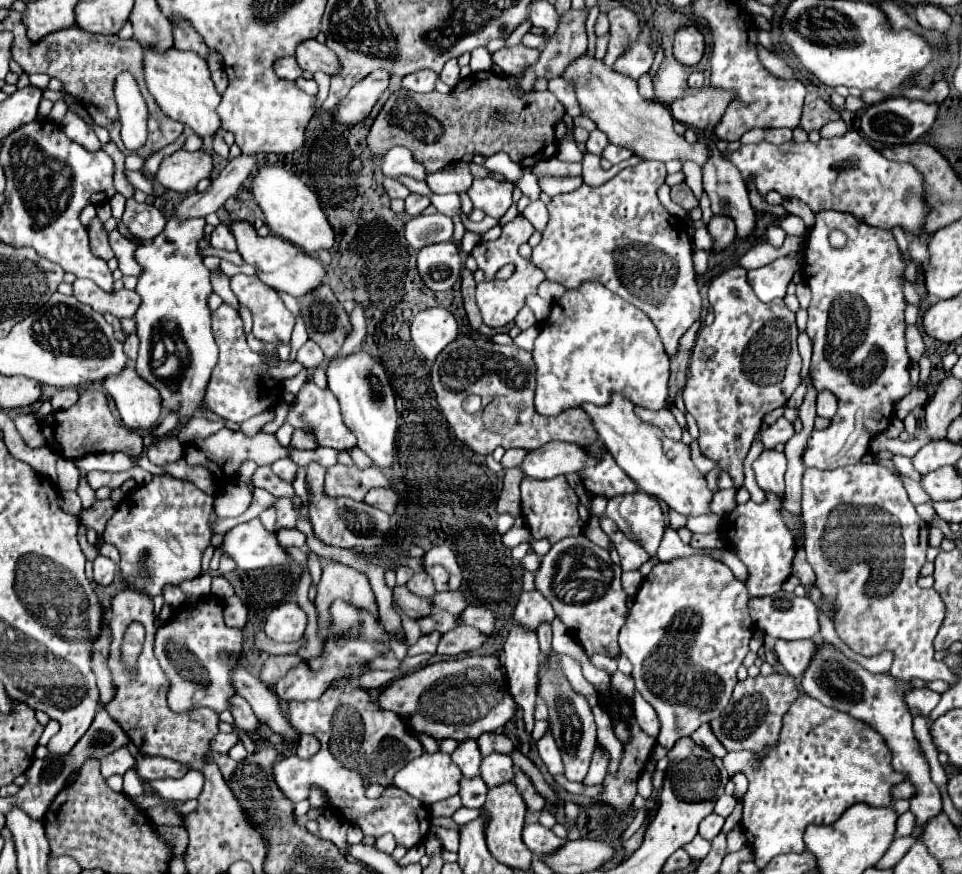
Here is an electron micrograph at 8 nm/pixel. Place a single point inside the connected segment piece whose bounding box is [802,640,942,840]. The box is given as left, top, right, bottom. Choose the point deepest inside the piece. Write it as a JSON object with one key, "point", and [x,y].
{"point":[878,699]}

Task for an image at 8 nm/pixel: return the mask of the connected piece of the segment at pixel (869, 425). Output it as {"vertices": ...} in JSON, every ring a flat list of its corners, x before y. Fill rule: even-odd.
{"vertices":[[824,210,816,214,816,224,804,238,804,264,802,276,812,290,812,302,808,306,808,336,814,344,812,354,812,378,816,390,830,390,838,398,838,412,826,430,812,430,808,436,808,448,804,450,806,468,834,470,848,464,858,464,868,452,868,440,884,432,894,414,894,402,906,396,910,386,910,356,904,342,904,308,906,300,902,294,904,262,894,236,888,230,872,228,854,216,836,210],[842,230,846,234,846,246,830,246,830,232]]}

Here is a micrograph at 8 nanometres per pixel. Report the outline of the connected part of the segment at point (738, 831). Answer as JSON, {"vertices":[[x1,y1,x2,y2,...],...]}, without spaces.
{"vertices":[[734,828,732,832,728,832,728,852,738,852,744,846,746,846,746,840,744,840,742,828]]}

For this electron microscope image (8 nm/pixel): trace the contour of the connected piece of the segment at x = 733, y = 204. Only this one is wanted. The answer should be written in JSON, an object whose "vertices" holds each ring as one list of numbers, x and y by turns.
{"vertices":[[714,140,708,142,708,148,712,148,712,160,708,160,708,164,702,168,702,174,704,174,702,180,704,180,704,192,710,196,710,202,712,202,712,212,720,214,720,216,730,216,736,222,738,240,748,240,754,234,756,220,754,220,754,210,748,200,746,184,744,184,738,168,720,156,720,150,716,148]]}

